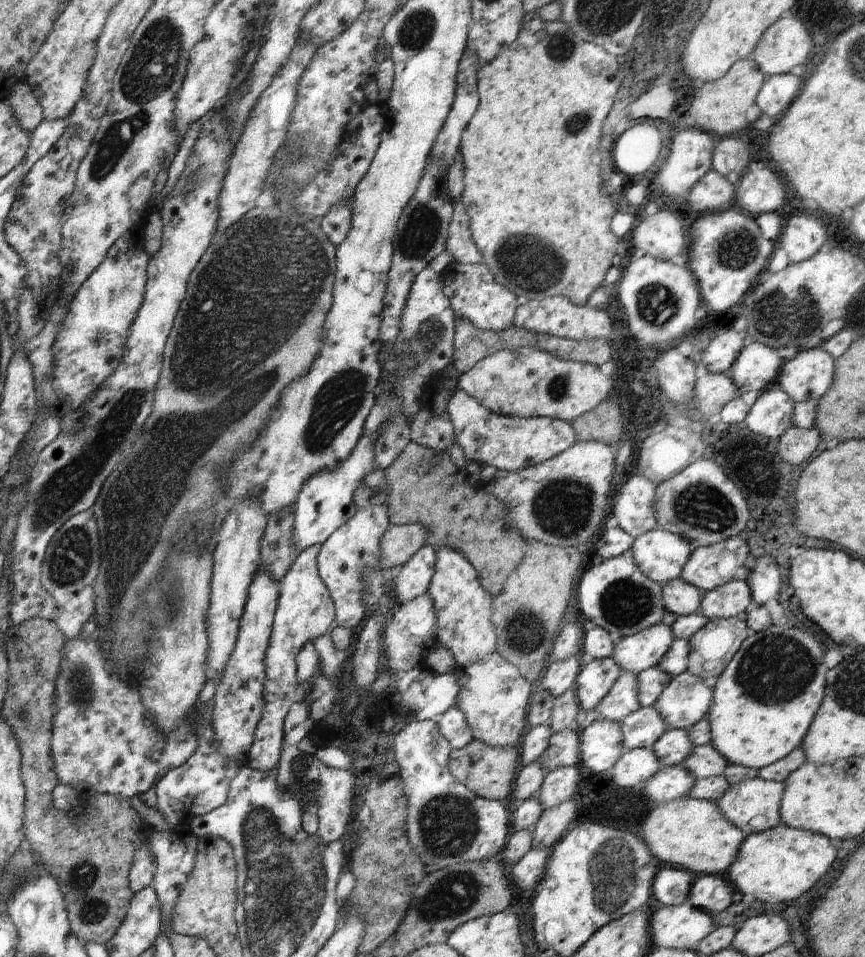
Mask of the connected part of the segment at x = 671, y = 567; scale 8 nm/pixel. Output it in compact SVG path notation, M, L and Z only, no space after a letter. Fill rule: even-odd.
M660 527L635 538L628 554L650 580L664 585L680 576L694 545Z

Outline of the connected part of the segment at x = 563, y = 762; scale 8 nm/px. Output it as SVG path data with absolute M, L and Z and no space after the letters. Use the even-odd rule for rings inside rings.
M566 729L551 734L549 747L537 760L546 774L552 769L580 766L578 732L579 730Z

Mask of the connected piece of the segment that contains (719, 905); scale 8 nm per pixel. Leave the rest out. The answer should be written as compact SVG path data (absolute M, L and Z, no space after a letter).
M699 875L690 887L687 902L710 916L726 910L732 904L733 891L726 878L716 875Z

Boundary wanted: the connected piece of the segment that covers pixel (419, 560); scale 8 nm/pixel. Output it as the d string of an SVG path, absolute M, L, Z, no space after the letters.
M426 544L420 547L420 550L417 550L416 554L413 554L406 564L402 565L399 576L394 579L394 598L398 600L399 604L406 604L428 592L437 563L436 553L436 550Z

